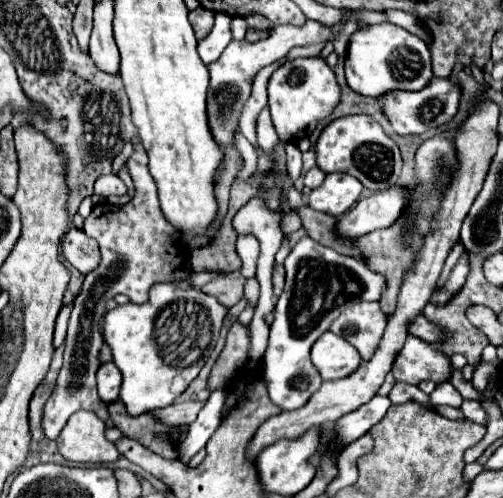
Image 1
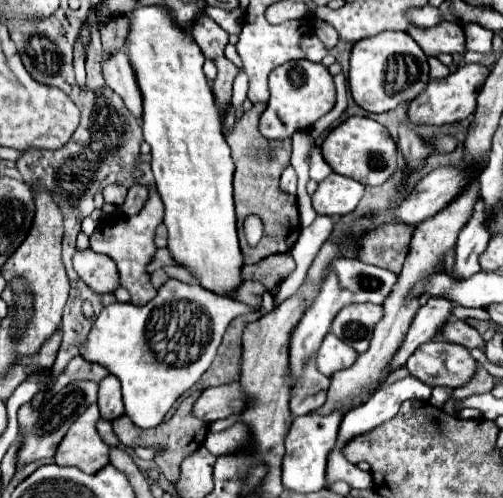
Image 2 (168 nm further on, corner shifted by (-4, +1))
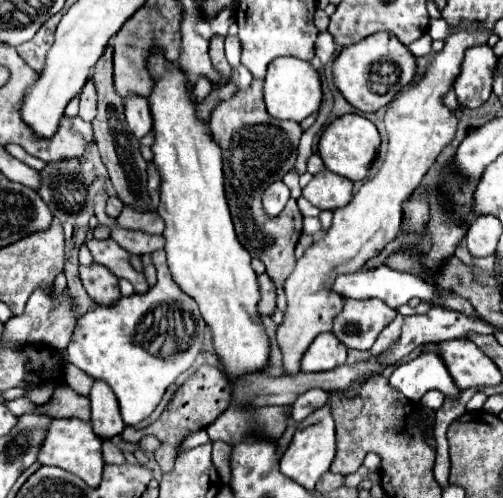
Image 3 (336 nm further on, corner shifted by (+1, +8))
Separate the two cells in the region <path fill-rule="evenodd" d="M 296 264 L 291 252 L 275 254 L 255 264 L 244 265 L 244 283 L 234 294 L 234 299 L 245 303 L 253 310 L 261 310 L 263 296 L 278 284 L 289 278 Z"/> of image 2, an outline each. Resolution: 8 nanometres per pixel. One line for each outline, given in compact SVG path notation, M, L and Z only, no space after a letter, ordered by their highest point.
M291 252L275 254L265 258L265 260L261 260L261 262L245 264L242 267L242 276L244 280L263 283L269 292L272 291L279 281L289 278L295 267L295 260L293 260Z
M244 280L241 287L234 294L234 299L245 303L253 310L261 310L263 296L268 292L263 283L253 280Z

